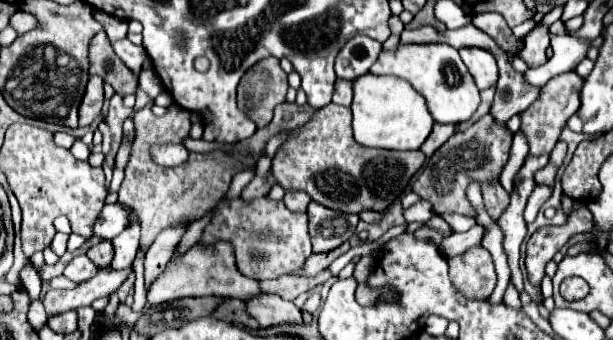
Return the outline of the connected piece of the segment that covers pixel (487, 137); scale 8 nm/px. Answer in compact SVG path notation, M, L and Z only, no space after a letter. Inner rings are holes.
M485 115L477 123L473 123L467 131L455 133L441 149L433 153L433 157L427 161L425 169L415 177L411 189L421 199L429 201L433 211L437 215L443 213L459 213L467 217L475 217L477 211L467 199L467 187L469 183L477 181L481 185L481 195L485 203L485 211L491 219L497 219L501 211L509 203L509 193L499 183L499 175L509 161L509 149L511 149L513 133L507 129L507 125L501 125L495 117Z

